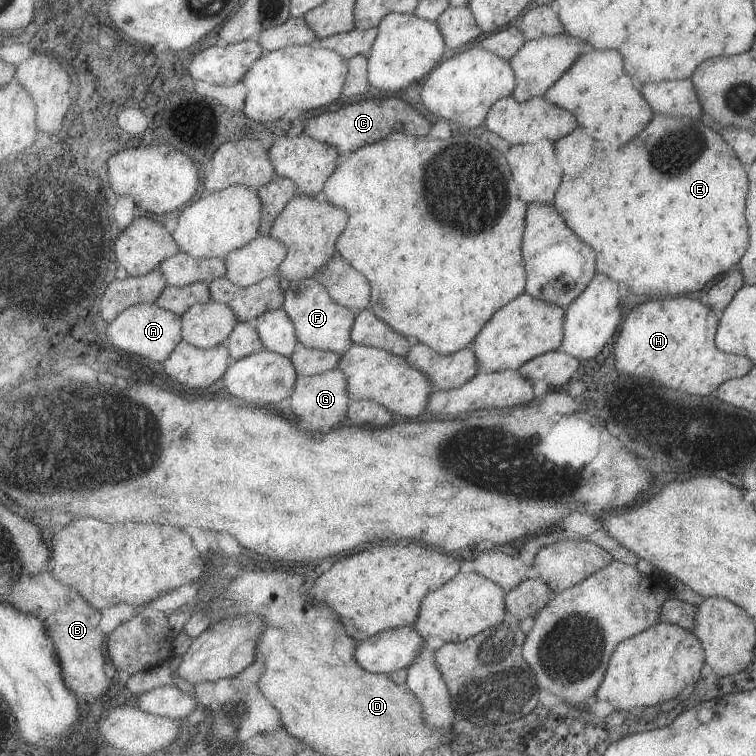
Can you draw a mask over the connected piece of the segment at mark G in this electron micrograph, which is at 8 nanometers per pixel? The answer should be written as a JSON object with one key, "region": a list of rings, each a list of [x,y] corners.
{"region":[[[335,369],[315,376],[298,376],[295,392],[290,396],[291,408],[301,422],[307,422],[311,430],[331,432],[341,422],[348,422],[348,410],[352,400],[347,392],[347,376],[343,370]]]}

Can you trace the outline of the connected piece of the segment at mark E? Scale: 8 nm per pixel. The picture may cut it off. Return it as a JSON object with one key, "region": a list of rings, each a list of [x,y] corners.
{"region":[[[654,113],[645,128],[629,140],[621,148],[612,148],[609,143],[596,141],[583,128],[575,128],[573,132],[554,141],[554,154],[559,166],[563,168],[563,178],[559,182],[557,194],[553,198],[553,206],[561,212],[565,224],[583,241],[593,248],[596,254],[596,272],[609,276],[617,284],[625,284],[629,293],[645,294],[659,298],[674,297],[687,292],[701,290],[709,280],[728,272],[731,264],[737,264],[745,254],[748,245],[748,226],[745,220],[745,199],[747,196],[748,180],[746,167],[741,164],[736,154],[716,128],[705,124],[701,119],[689,117],[668,117]]]}

